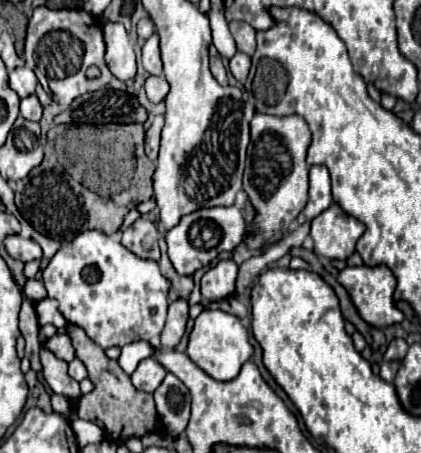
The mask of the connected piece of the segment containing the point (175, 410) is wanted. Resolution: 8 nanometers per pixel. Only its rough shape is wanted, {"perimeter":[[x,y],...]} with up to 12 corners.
{"perimeter":[[166,374],[154,392],[156,410],[172,436],[190,418],[190,392]]}

